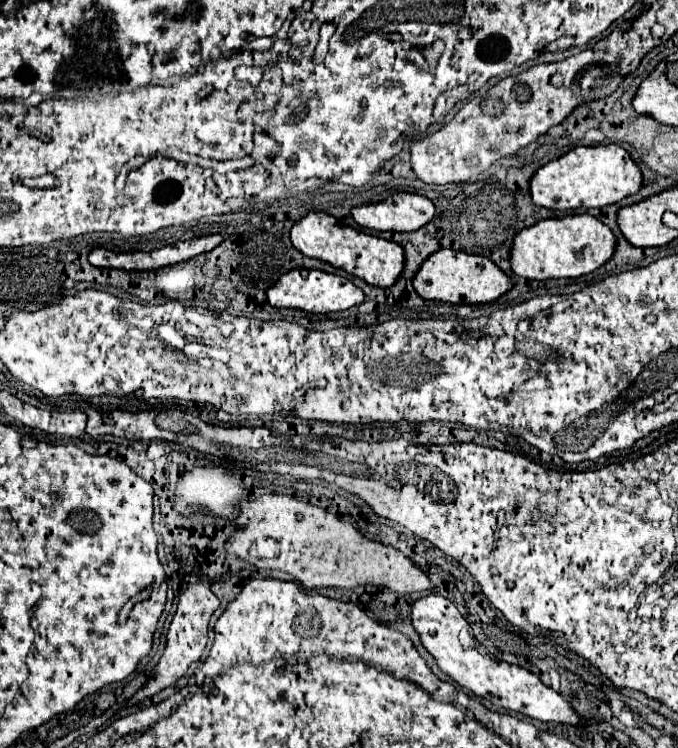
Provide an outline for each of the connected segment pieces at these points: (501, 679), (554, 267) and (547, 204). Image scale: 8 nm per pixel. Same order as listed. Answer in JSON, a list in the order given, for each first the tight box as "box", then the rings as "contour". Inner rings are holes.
[{"box":[411,593,587,727],"contour":[[[429,593],[415,601],[411,617],[417,633],[421,635],[425,649],[437,659],[439,667],[447,675],[451,675],[461,687],[471,689],[477,697],[493,703],[495,707],[523,713],[525,717],[531,717],[537,721],[565,723],[565,725],[579,725],[579,727],[587,725],[587,721],[581,719],[577,711],[571,707],[571,703],[555,689],[543,685],[535,673],[519,665],[509,665],[505,661],[499,661],[495,655],[491,655],[487,647],[483,647],[471,635],[469,623],[449,599],[437,593]]]},{"box":[511,215,615,279],"contour":[[[567,215],[543,219],[517,233],[511,249],[511,269],[525,279],[573,279],[587,275],[607,263],[615,253],[613,231],[593,215]]]},{"box":[531,145,643,211],"contour":[[[621,145],[575,147],[563,157],[543,165],[531,179],[531,197],[539,207],[553,211],[605,207],[635,195],[641,189],[643,173]]]}]

